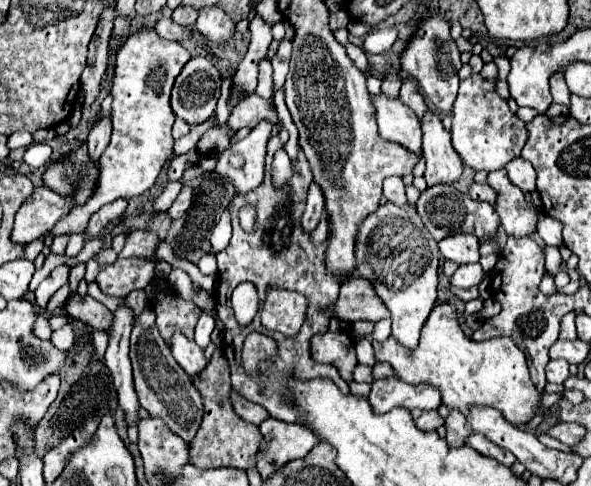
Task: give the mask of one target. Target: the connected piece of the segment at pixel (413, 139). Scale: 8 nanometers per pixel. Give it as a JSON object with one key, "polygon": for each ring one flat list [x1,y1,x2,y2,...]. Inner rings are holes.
{"polygon":[[383,92,371,94,371,102,377,112,379,134,385,140,401,142,409,150,421,152,421,124,411,108,407,108,399,98,389,98]]}

